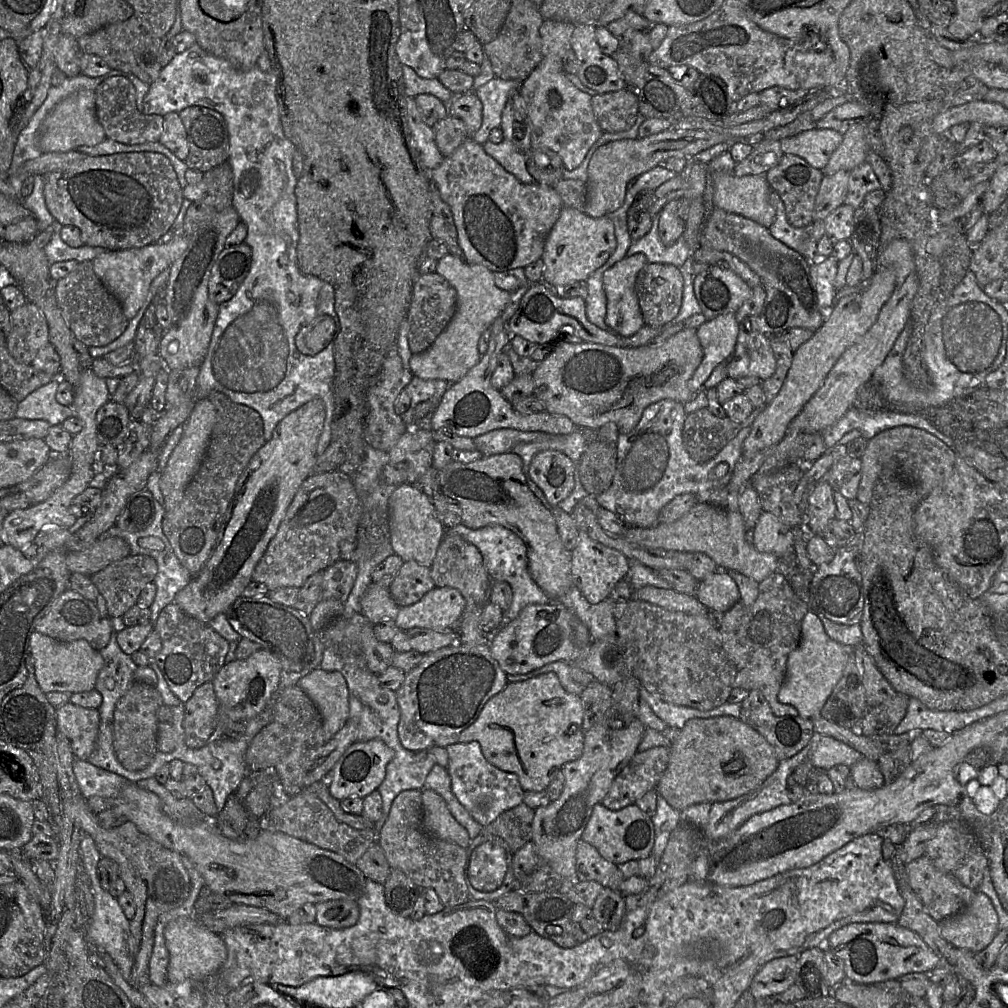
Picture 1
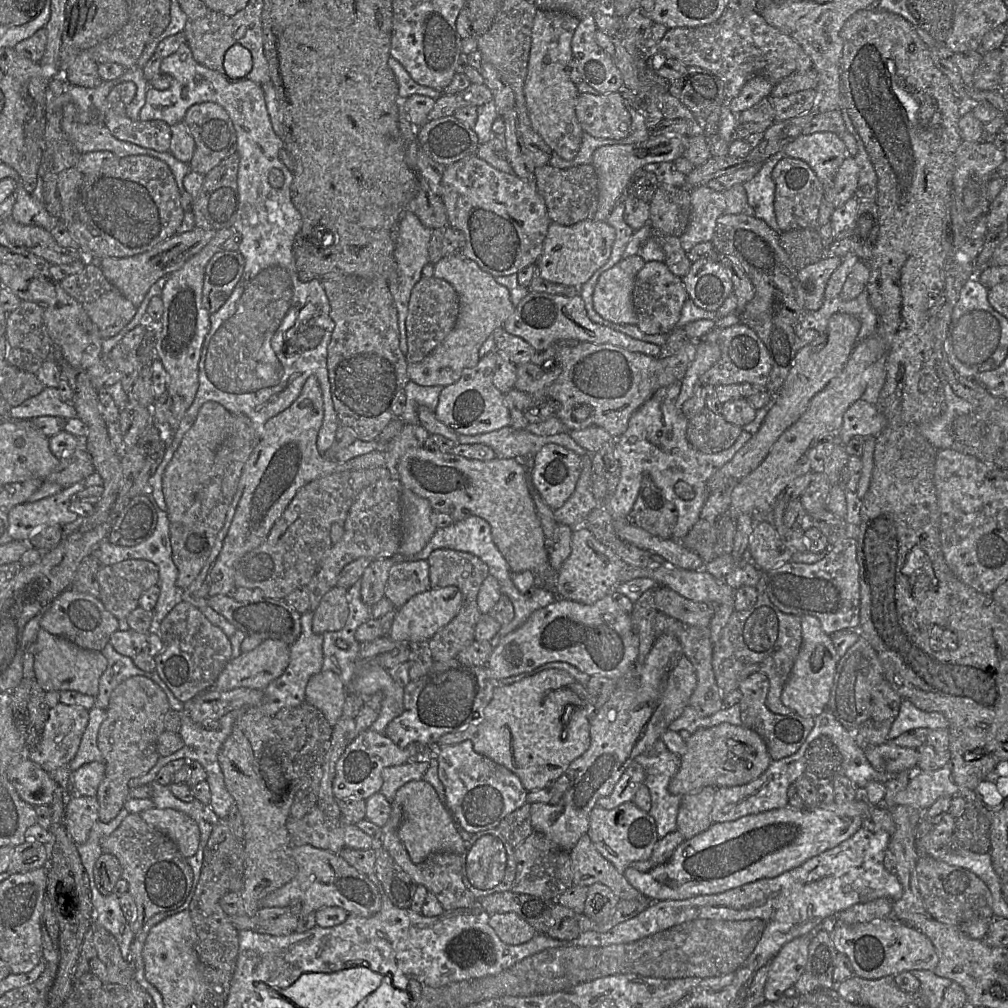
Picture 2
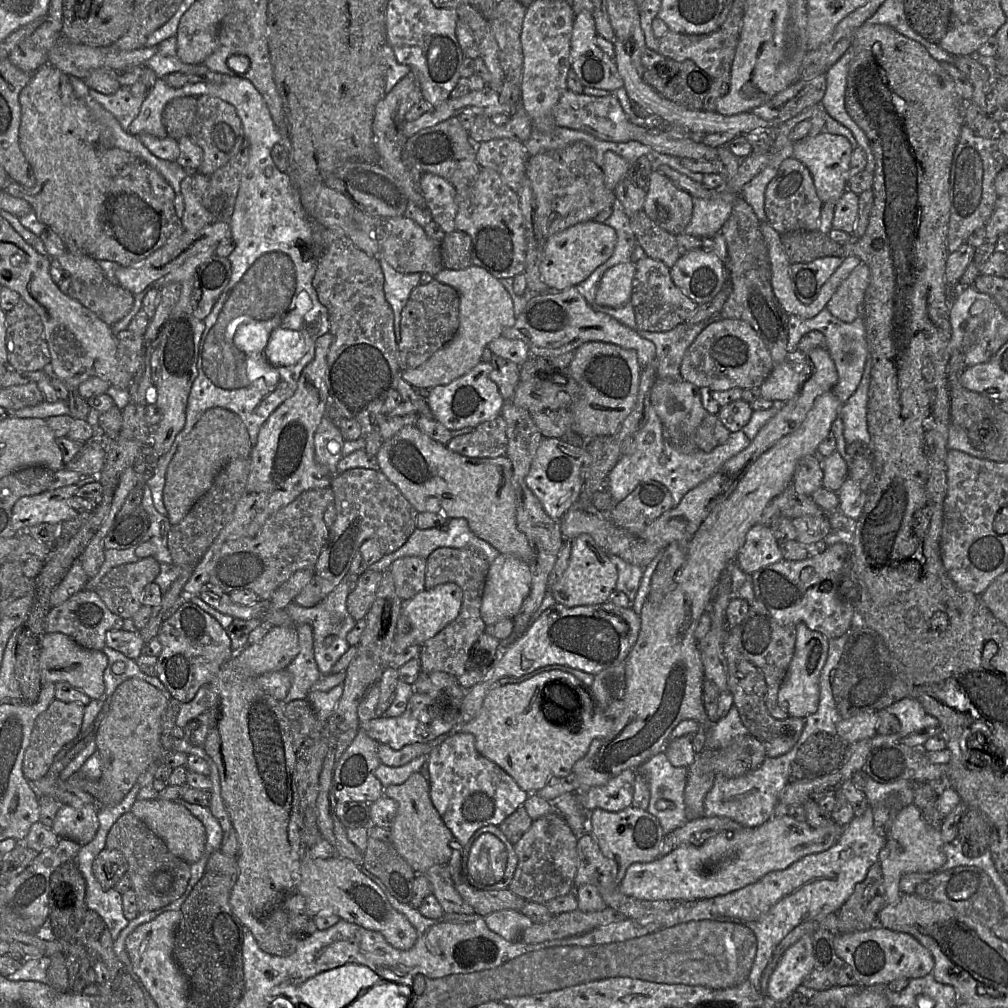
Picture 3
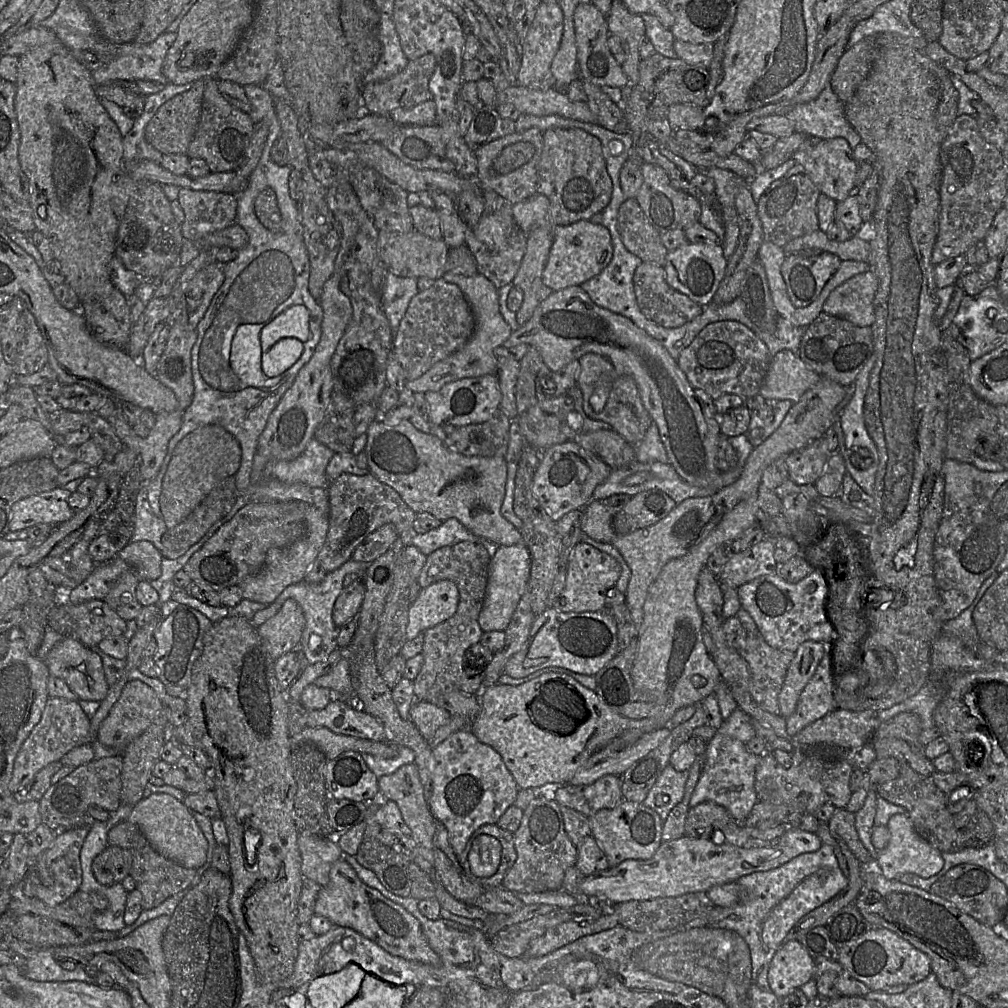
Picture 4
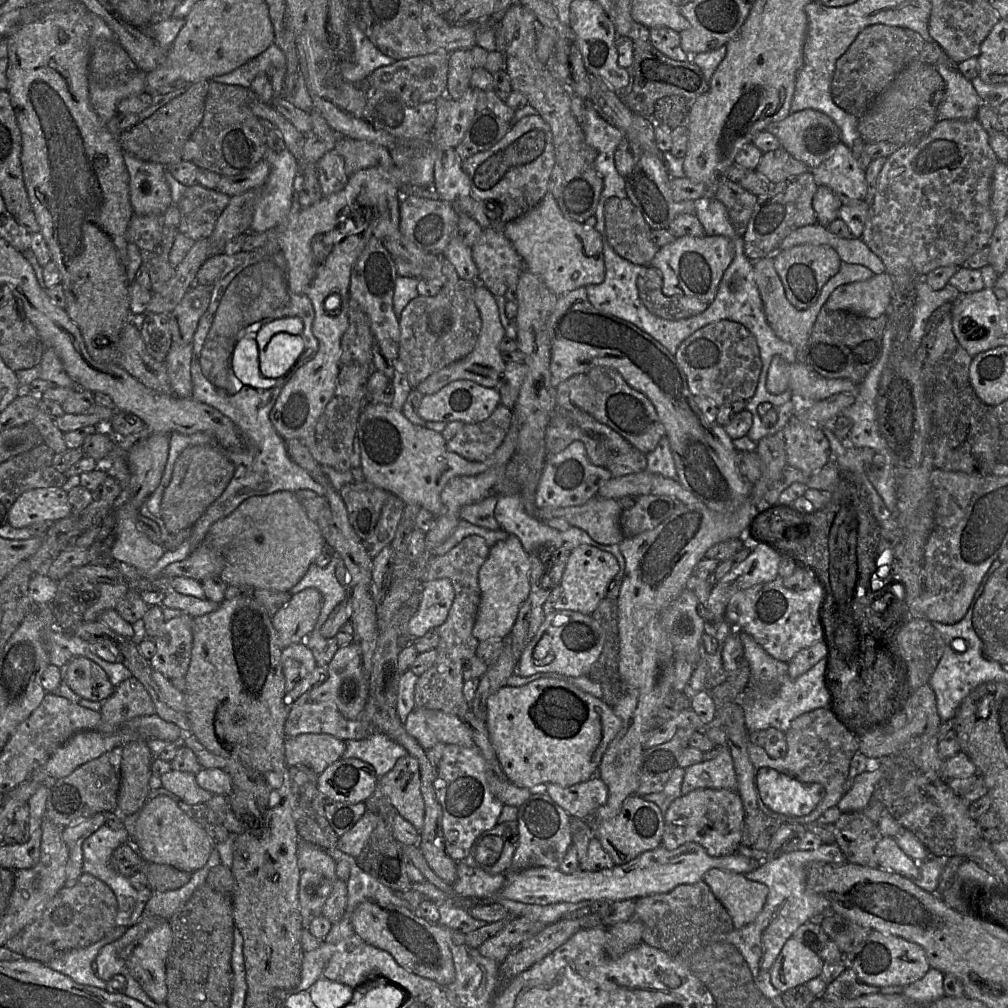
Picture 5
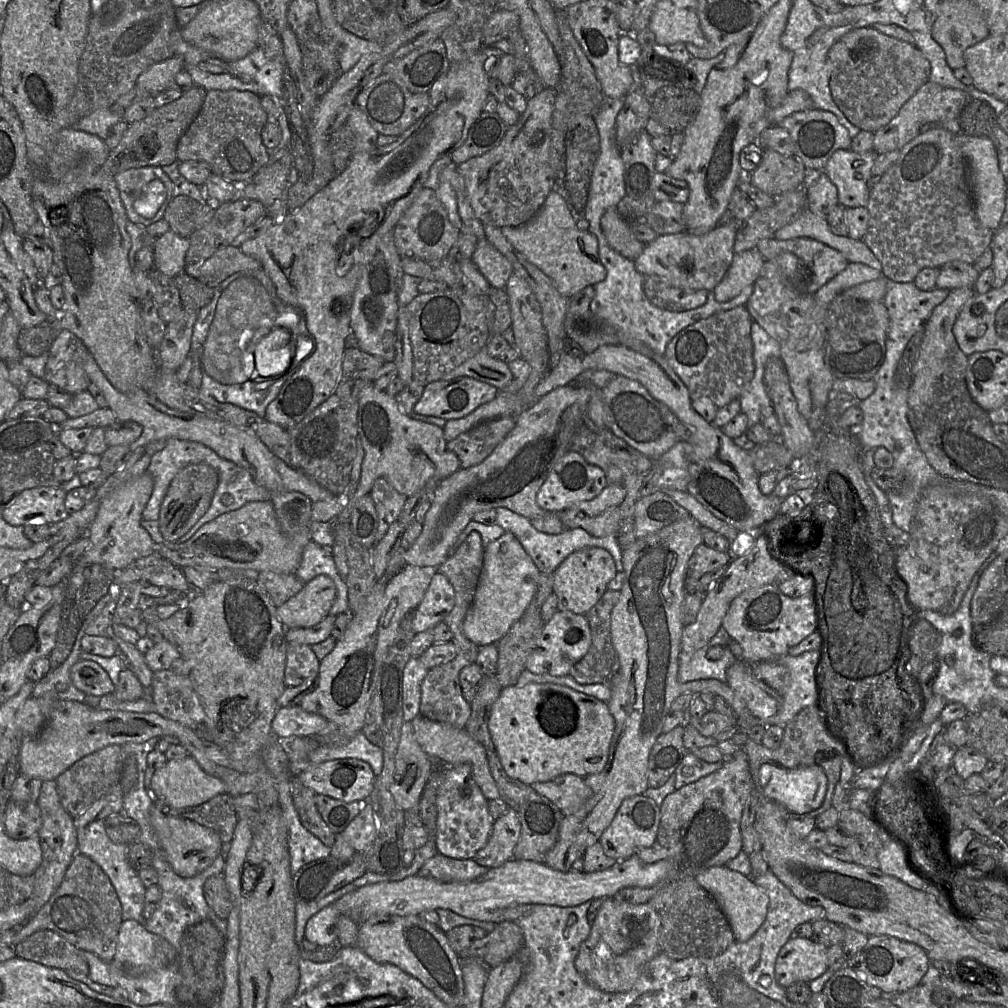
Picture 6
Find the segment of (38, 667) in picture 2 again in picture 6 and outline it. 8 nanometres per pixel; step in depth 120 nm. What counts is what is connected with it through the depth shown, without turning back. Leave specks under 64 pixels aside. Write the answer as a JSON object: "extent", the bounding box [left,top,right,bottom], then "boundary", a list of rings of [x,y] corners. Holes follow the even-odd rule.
{"extent":[70,660,115,697],"boundary":[[[80,660],[70,670],[73,685],[89,696],[102,697],[113,694],[115,686],[107,672],[97,663]]]}

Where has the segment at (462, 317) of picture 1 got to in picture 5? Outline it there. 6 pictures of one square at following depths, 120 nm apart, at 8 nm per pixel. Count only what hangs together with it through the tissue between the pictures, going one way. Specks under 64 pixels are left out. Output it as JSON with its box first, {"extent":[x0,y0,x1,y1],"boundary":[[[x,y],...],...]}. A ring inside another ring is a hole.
{"extent":[416,283,506,394],"boundary":[[[481,283],[476,284],[474,301],[482,320],[482,326],[475,348],[464,358],[447,365],[422,381],[416,387],[422,394],[435,394],[447,384],[459,379],[471,380],[482,386],[498,389],[498,384],[506,366],[506,362],[502,359],[501,351],[499,350],[499,344],[505,336],[505,330],[500,321],[498,304],[495,296]]]}

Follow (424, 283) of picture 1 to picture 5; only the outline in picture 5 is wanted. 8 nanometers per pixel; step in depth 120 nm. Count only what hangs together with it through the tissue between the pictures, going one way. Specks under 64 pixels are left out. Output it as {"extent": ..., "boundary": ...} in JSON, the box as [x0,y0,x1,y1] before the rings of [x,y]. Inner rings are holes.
{"extent":[399,279,482,388],"boundary":[[[459,279],[452,285],[445,285],[435,296],[418,296],[411,300],[400,316],[401,338],[399,360],[405,366],[411,387],[416,388],[422,381],[447,365],[458,361],[475,348],[482,320],[474,301],[476,281]]]}

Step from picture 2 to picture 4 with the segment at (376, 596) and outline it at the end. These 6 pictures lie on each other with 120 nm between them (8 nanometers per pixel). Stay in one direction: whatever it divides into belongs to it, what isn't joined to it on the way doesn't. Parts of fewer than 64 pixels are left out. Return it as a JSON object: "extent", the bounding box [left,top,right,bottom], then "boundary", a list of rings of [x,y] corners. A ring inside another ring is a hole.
{"extent":[332,577,365,628],"boundary":[[[364,577],[357,578],[351,586],[343,589],[335,601],[332,613],[337,627],[341,628],[347,622],[358,617],[365,593]]]}

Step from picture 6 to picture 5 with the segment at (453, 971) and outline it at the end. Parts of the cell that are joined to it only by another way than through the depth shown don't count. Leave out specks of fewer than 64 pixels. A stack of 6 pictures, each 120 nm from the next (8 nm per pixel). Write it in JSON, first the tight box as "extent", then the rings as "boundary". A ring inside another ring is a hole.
{"extent":[351,900,454,985],"boundary":[[[372,900],[361,902],[354,910],[351,921],[355,933],[363,941],[389,952],[405,969],[440,985],[448,985],[454,981],[452,953],[443,938],[442,925],[428,922],[414,909],[383,905]]]}

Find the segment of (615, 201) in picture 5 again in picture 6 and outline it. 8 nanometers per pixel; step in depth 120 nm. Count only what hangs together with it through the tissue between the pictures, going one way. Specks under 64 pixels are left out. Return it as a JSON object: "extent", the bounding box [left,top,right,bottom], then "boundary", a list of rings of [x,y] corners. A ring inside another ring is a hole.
{"extent":[601,207,645,262],"boundary":[[[616,207],[607,208],[601,217],[601,230],[609,246],[634,262],[642,253],[645,244],[636,239],[631,223],[618,214]]]}

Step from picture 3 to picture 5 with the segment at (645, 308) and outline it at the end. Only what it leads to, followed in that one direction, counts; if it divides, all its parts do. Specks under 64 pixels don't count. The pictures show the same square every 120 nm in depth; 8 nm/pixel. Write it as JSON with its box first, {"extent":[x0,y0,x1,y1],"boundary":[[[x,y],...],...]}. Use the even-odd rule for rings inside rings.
{"extent":[637,266,708,320],"boundary":[[[646,266],[637,277],[639,297],[645,307],[654,315],[667,320],[680,320],[702,313],[708,306],[701,300],[686,295],[665,295],[660,272]]]}

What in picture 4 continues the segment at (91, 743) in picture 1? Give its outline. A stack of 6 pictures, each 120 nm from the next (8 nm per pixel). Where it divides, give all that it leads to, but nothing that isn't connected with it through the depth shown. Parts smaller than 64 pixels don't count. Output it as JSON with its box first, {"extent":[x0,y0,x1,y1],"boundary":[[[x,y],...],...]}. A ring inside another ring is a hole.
{"extent":[9,697,96,793],"boundary":[[[49,697],[40,721],[34,726],[17,753],[12,778],[9,782],[10,791],[12,793],[19,791],[47,765],[60,761],[74,747],[90,744],[95,739],[96,734],[92,732],[90,717],[85,714],[78,701]]]}

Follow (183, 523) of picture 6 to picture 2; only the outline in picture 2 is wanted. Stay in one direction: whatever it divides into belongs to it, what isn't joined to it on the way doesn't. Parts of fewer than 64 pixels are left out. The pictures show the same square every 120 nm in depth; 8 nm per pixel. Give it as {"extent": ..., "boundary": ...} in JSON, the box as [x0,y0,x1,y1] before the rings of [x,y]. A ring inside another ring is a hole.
{"extent":[162,401,233,523],"boundary":[[[215,401],[204,403],[192,427],[184,435],[180,446],[167,465],[162,479],[162,491],[171,523],[181,520],[192,505],[196,494],[211,477],[217,449],[231,432],[233,414]]]}

